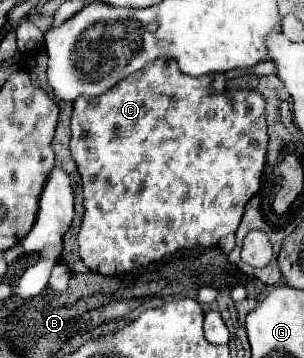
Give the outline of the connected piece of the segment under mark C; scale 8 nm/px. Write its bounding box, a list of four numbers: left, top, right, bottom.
[70,58,268,276]

